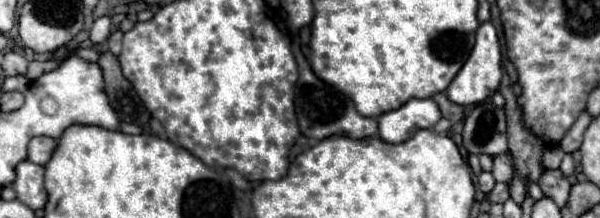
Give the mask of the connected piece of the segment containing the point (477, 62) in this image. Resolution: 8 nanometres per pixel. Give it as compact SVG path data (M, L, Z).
M487 21L481 23L477 29L477 43L469 55L469 59L465 61L461 73L457 73L457 77L451 81L449 89L447 89L447 97L457 103L457 105L477 105L481 101L485 101L491 93L497 91L501 83L501 47L499 47L499 39L497 39L497 31L495 27Z

